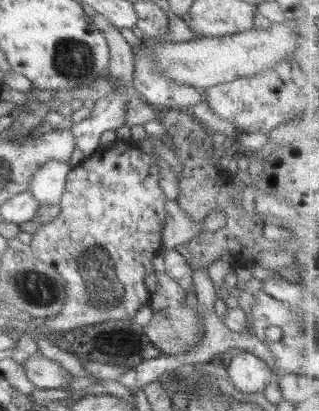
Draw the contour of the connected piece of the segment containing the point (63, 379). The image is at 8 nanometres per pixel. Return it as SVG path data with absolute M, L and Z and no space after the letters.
M29 354L22 365L25 377L36 389L63 389L71 374L43 354Z

